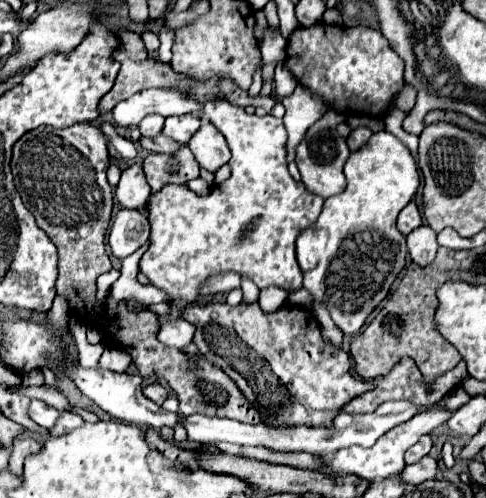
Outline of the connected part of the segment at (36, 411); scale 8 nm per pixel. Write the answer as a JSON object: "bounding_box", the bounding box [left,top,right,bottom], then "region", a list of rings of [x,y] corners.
{"bounding_box":[30,400,62,428],"region":[[[32,400],[32,404],[30,404],[30,418],[32,418],[36,424],[40,424],[40,426],[44,426],[44,428],[52,428],[52,426],[56,424],[58,416],[62,416],[60,410],[48,406],[48,404],[42,402],[42,400]]]}

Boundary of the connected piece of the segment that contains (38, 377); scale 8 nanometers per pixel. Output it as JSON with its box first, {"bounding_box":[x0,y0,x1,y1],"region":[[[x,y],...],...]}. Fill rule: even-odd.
{"bounding_box":[22,370,44,386],"region":[[[33,370],[22,375],[22,384],[24,386],[42,386],[44,384],[43,372],[41,370]]]}

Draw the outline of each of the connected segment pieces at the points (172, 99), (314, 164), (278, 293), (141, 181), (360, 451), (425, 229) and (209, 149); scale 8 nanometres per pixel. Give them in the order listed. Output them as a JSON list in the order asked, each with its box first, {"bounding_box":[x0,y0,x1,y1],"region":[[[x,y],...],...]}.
[{"bounding_box":[112,90,202,126],"region":[[[142,90],[130,96],[128,100],[118,102],[112,108],[114,122],[118,126],[138,126],[146,114],[162,114],[162,116],[172,116],[172,114],[188,114],[188,112],[198,112],[202,106],[194,100],[188,100],[182,92],[176,90]]]},{"bounding_box":[296,108,350,198],"region":[[[330,108],[308,132],[306,138],[300,142],[300,146],[296,148],[296,164],[298,170],[302,174],[302,182],[306,186],[308,192],[318,194],[322,198],[328,198],[332,194],[340,194],[346,188],[346,178],[342,174],[344,162],[350,156],[350,150],[346,146],[346,140],[340,138],[336,134],[336,126],[338,122],[344,122],[346,116],[334,108]]]},{"bounding_box":[258,288,288,314],"region":[[[266,288],[260,290],[260,300],[258,300],[262,312],[272,314],[276,310],[280,310],[284,304],[288,304],[288,294],[282,292],[280,288]]]},{"bounding_box":[116,164,150,208],"region":[[[132,164],[122,172],[122,178],[116,186],[116,198],[124,208],[142,208],[146,206],[150,196],[150,186],[146,184],[146,176],[142,166]]]},{"bounding_box":[326,404,454,482],"region":[[[434,404],[432,408],[424,410],[424,412],[418,412],[416,416],[412,416],[408,422],[402,422],[398,424],[396,428],[388,430],[386,434],[382,434],[374,446],[370,448],[362,448],[362,446],[350,446],[350,448],[342,448],[338,450],[332,458],[326,460],[326,472],[330,474],[356,474],[356,476],[362,476],[364,480],[368,482],[374,482],[376,478],[388,478],[388,476],[394,476],[398,472],[402,472],[402,468],[406,466],[404,464],[404,452],[416,444],[420,440],[420,436],[424,434],[430,434],[432,428],[438,428],[440,424],[444,424],[454,412],[450,412],[448,408],[440,408],[438,404]]]},{"bounding_box":[408,226,438,266],"region":[[[420,226],[414,232],[408,234],[408,252],[412,262],[420,264],[420,266],[428,266],[432,264],[432,260],[436,258],[436,250],[438,250],[438,242],[436,242],[436,232],[430,226]]]},{"bounding_box":[188,122,230,172],"region":[[[204,122],[200,130],[188,142],[198,164],[210,172],[216,172],[230,160],[230,148],[226,138],[214,128],[214,124]]]}]

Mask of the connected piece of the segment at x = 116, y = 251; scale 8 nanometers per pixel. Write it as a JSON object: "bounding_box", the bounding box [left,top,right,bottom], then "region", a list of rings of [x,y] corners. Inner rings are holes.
{"bounding_box":[110,210,150,258],"region":[[[120,210],[110,228],[110,248],[116,258],[126,258],[148,242],[150,222],[138,210]]]}

